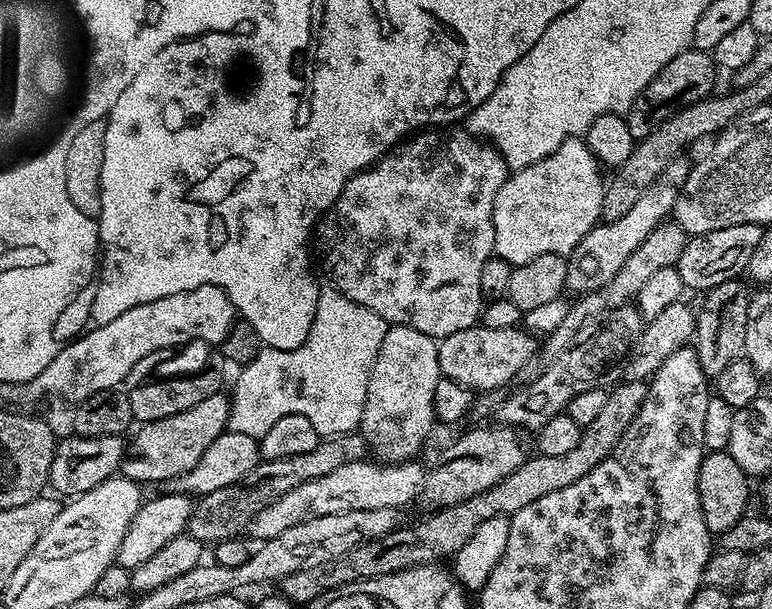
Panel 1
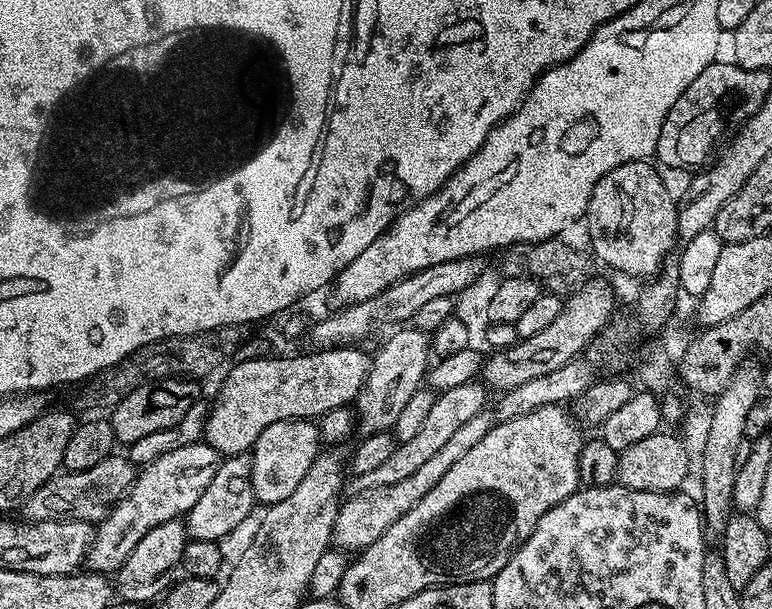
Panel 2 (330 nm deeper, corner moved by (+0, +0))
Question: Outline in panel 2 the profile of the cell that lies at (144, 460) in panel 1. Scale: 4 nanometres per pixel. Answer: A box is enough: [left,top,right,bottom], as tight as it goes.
[203,346,372,457]

